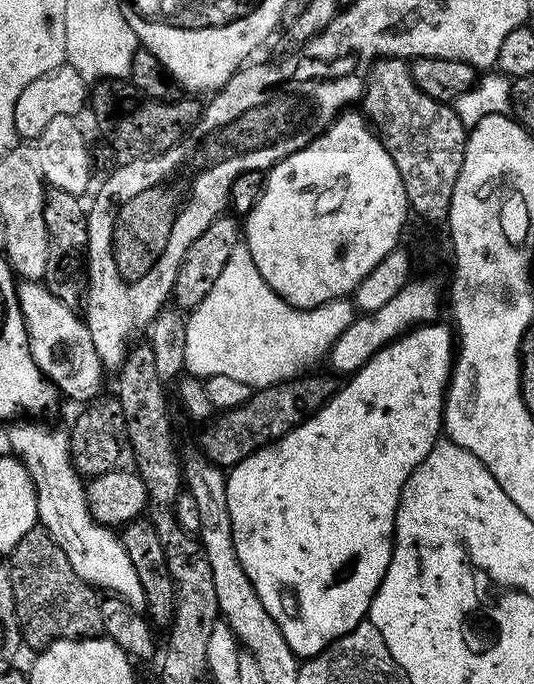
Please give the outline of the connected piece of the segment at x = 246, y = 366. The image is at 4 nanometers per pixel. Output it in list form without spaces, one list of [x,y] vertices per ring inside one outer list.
[[[242,242],[234,246],[234,251],[230,253],[222,274],[218,274],[218,282],[214,282],[210,294],[206,294],[206,298],[202,298],[199,306],[191,309],[187,317],[184,366],[193,376],[207,378],[223,374],[238,382],[246,382],[246,386],[253,390],[269,388],[272,384],[281,384],[283,380],[301,375],[323,356],[325,359],[331,353],[333,342],[356,321],[357,315],[353,301],[348,298],[331,300],[320,308],[290,306],[282,297],[274,294],[270,286],[266,286],[266,278],[258,274],[258,266],[254,266],[254,258],[250,258],[250,250]]]

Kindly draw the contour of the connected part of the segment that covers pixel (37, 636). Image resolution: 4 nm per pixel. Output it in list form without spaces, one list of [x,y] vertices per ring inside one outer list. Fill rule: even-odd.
[[[37,526],[18,542],[18,546],[10,554],[12,564],[7,565],[8,577],[12,579],[12,586],[16,593],[16,613],[20,623],[20,634],[23,643],[30,648],[34,644],[48,645],[48,636],[55,636],[64,628],[64,624],[76,624],[80,616],[76,612],[92,612],[92,620],[88,620],[88,628],[96,637],[100,634],[96,631],[96,608],[100,605],[101,597],[92,600],[97,589],[93,588],[78,574],[74,574],[74,566],[70,566],[70,558],[62,554],[62,546],[50,538],[50,534],[44,527]],[[72,612],[72,616],[68,616]]]

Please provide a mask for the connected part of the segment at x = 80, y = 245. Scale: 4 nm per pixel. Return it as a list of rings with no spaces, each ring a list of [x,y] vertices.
[[[48,188],[44,194],[46,218],[46,274],[42,281],[62,302],[76,306],[86,291],[86,257],[88,254],[88,214],[81,197],[66,194],[64,190]]]

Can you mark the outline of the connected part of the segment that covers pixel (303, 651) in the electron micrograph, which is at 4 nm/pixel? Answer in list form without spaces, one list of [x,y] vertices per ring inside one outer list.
[[[429,322],[423,326],[413,327],[404,333],[397,340],[391,340],[385,348],[380,348],[373,354],[371,360],[367,360],[358,371],[351,373],[347,377],[348,380],[339,385],[336,393],[318,409],[313,416],[303,420],[297,428],[290,429],[282,438],[273,440],[267,444],[265,448],[260,448],[254,454],[250,454],[246,458],[242,458],[242,462],[238,462],[227,473],[228,485],[226,486],[226,502],[230,502],[230,522],[234,530],[234,550],[238,550],[238,562],[242,562],[242,570],[246,570],[246,578],[250,578],[250,582],[254,586],[254,590],[258,590],[258,598],[262,598],[262,606],[266,606],[266,610],[270,610],[270,618],[274,618],[274,622],[278,622],[278,630],[282,630],[282,638],[286,638],[286,642],[290,646],[290,650],[298,658],[307,658],[316,656],[328,644],[332,644],[338,638],[342,638],[342,634],[350,634],[350,630],[354,630],[354,626],[358,626],[367,617],[370,610],[370,602],[374,598],[374,594],[378,590],[378,586],[382,582],[382,578],[386,574],[386,570],[390,566],[390,558],[392,557],[392,545],[396,535],[396,511],[398,510],[398,502],[400,501],[400,491],[406,482],[406,478],[410,478],[410,474],[414,474],[414,470],[418,466],[418,462],[422,462],[422,458],[426,458],[426,454],[430,454],[430,450],[441,439],[442,429],[444,427],[444,397],[448,391],[448,382],[452,378],[452,366],[454,363],[454,332],[447,323]]]

